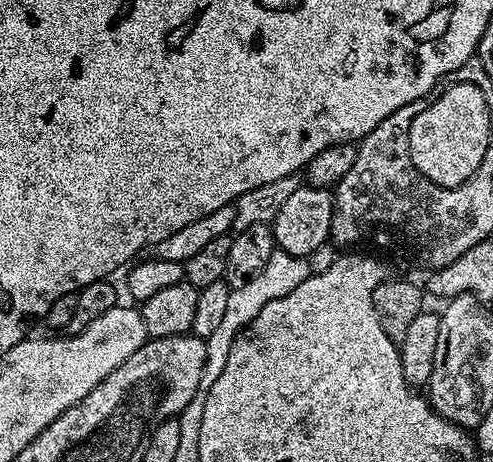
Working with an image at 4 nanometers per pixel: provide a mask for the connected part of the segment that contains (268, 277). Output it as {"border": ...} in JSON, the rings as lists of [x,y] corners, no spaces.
{"border":[[[274,249],[271,257],[267,257],[267,265],[263,265],[263,269],[258,275],[251,277],[251,281],[247,281],[242,287],[234,287],[230,290],[227,309],[223,312],[223,322],[206,340],[206,363],[202,373],[202,388],[208,389],[212,383],[219,381],[221,375],[226,374],[227,366],[231,361],[229,354],[231,345],[236,341],[237,334],[248,323],[255,321],[255,317],[259,317],[259,309],[263,309],[263,305],[267,305],[279,297],[287,297],[287,293],[291,293],[291,289],[295,289],[295,285],[307,281],[307,277],[311,274],[309,263],[308,258]]]}

